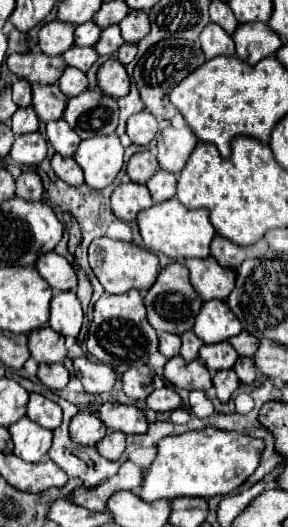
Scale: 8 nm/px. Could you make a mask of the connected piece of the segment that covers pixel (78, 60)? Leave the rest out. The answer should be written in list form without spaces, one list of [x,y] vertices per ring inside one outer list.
[[[74,45],[62,57],[64,57],[66,65],[76,67],[76,69],[80,69],[80,71],[86,73],[94,65],[94,61],[98,59],[98,53],[96,53],[94,47],[78,47],[78,45]]]

